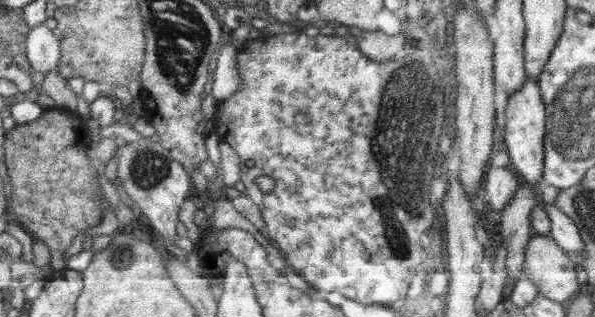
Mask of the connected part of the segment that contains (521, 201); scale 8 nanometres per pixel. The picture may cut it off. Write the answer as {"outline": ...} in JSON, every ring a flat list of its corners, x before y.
{"outline":[[521,184,513,201,503,208,500,219,499,232,503,235,505,243,505,271,507,278,503,287,503,300,509,298,514,289,514,284,523,276,523,268,526,260,527,242,531,238,530,216,535,203,533,188]]}

